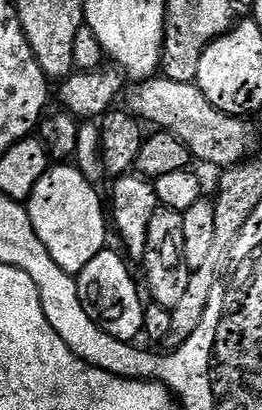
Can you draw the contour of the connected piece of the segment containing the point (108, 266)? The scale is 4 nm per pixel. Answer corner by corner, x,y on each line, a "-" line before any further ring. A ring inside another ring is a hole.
111,249
100,251
98,257
94,257
90,265
86,265
86,269
82,269
82,273
75,276
75,281
82,309
90,313
90,321
94,321
106,333
110,333
110,337
120,339
123,343
132,343
139,340
136,338
141,338
144,330
146,303
145,300
140,300
140,291
136,288
131,273
128,272
129,264
125,256
117,251

